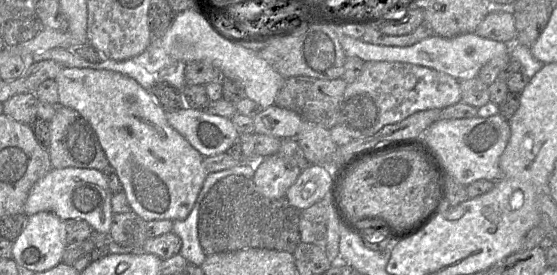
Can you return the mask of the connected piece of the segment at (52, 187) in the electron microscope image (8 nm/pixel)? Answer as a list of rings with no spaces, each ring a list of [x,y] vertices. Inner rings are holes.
[[[67,167],[52,168],[31,188],[24,205],[23,214],[34,215],[38,212],[51,212],[60,219],[82,219],[93,231],[109,234],[114,212],[111,207],[111,192],[103,172],[96,169]]]

